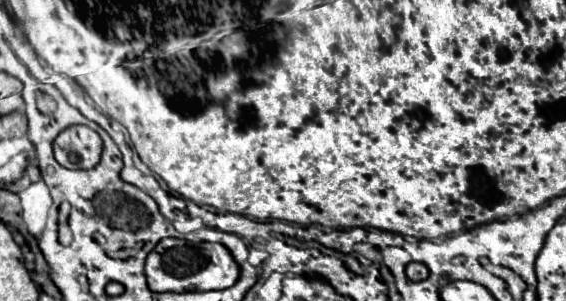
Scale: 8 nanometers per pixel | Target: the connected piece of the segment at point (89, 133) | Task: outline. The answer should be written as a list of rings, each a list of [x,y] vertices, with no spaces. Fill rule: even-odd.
[[[73,125],[57,135],[53,151],[67,169],[91,169],[101,159],[101,137],[87,125]]]

